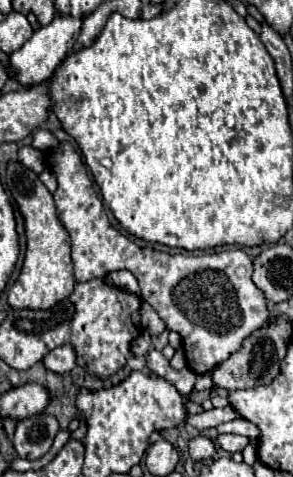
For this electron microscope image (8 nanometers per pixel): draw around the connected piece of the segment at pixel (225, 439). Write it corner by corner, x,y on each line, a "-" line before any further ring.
220,435
218,437
218,443
220,443
220,447
224,451
236,453
236,451
242,451
248,445
248,439
242,437
242,435

